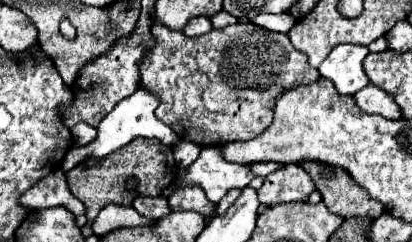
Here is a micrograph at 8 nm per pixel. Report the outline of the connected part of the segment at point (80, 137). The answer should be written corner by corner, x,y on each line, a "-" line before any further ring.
79,121
79,123
71,129
71,133
73,133
73,137
75,137
77,145
87,145
87,143
89,143
89,141
93,141
93,139
95,139
95,135
97,135
95,127
91,127
91,125
89,125
89,123
85,123
85,121

